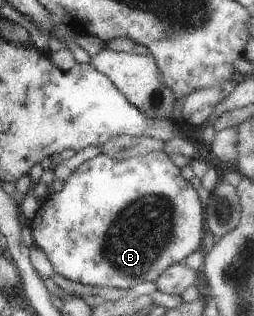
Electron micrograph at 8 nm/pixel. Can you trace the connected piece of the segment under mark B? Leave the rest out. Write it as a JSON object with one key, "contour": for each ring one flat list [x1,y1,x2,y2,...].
{"contour":[[151,151,125,160,119,160,104,153,98,154,76,168,65,181,63,189,52,196,46,197,42,204,42,209,38,211,36,217,30,223,33,226,36,245,48,255,56,273,60,273,72,281,92,286,119,287,131,291,138,283,154,282,166,269,172,266,172,263,178,263,186,255,194,253,200,247,202,235,204,235,204,217,202,217,202,209,200,209,200,197,198,197,196,189,186,181,185,177,180,175,180,169,174,165,168,154,163,151]]}

